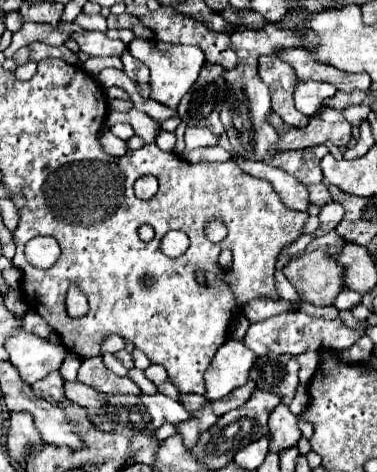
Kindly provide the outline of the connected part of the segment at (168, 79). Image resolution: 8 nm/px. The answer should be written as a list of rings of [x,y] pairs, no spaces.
[[[134,38],[128,44],[128,52],[142,60],[148,68],[150,68],[150,86],[152,86],[152,94],[150,98],[154,98],[156,102],[168,106],[168,108],[176,108],[178,102],[182,100],[182,96],[194,86],[202,66],[204,66],[204,54],[200,48],[196,46],[184,46],[184,44],[170,44],[170,42],[160,42],[160,40],[142,40],[142,38]]]

